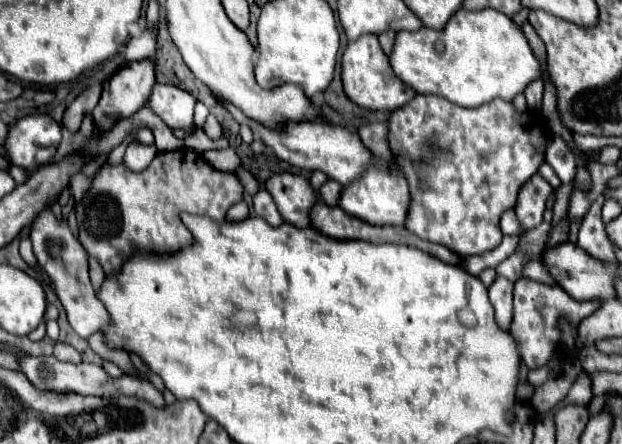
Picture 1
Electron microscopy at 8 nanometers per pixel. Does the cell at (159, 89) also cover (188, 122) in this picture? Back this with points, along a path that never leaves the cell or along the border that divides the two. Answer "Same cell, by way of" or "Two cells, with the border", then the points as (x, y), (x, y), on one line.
Same cell, by way of (175, 91)

